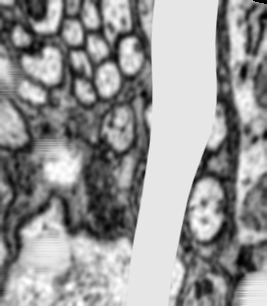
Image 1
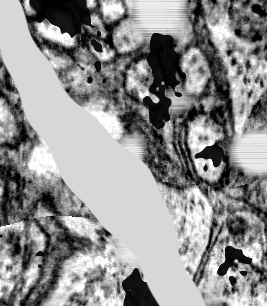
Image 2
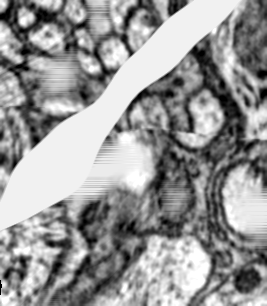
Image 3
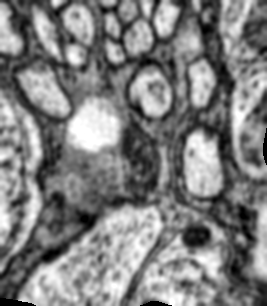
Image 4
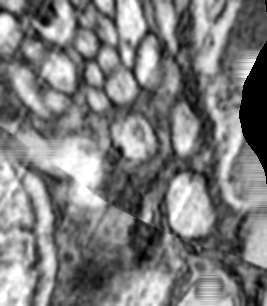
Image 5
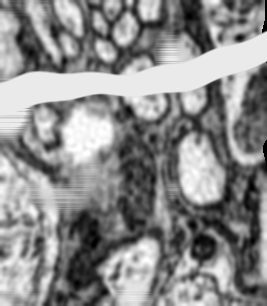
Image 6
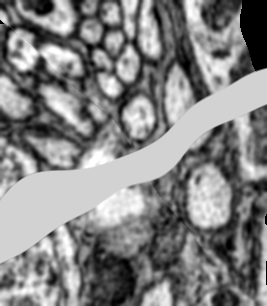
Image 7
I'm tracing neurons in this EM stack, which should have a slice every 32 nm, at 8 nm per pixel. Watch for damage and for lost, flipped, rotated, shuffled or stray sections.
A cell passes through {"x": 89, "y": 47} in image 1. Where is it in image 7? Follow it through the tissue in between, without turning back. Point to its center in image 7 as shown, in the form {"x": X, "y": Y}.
{"x": 113, "y": 40}

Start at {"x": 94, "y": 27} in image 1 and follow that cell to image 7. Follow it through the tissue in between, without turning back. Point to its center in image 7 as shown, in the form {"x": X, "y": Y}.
{"x": 110, "y": 11}

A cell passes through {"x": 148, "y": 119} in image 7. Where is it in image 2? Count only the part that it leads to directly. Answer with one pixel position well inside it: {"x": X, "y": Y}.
{"x": 144, "y": 82}

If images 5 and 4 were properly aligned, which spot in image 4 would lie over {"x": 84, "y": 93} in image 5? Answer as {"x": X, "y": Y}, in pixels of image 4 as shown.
{"x": 104, "y": 49}

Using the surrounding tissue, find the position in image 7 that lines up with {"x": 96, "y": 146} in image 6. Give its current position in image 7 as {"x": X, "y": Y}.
{"x": 124, "y": 213}

